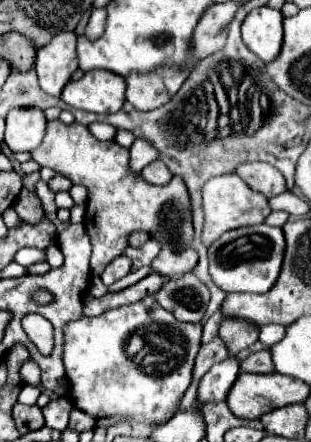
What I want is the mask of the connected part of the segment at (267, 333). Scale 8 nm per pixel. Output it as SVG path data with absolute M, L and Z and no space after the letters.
M274 323L272 325L264 325L264 327L260 327L260 341L266 347L272 347L284 337L284 331L286 331L286 327L282 327L282 325L274 325Z

